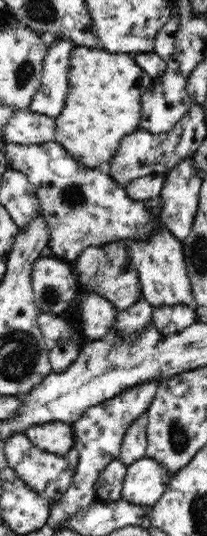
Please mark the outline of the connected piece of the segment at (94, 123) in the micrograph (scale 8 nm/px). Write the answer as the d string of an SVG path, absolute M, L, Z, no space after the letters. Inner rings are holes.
M87 46L71 49L68 78L67 101L56 118L55 141L82 165L96 169L112 160L126 135L139 130L141 96L150 89L153 78L130 54L109 53Z

